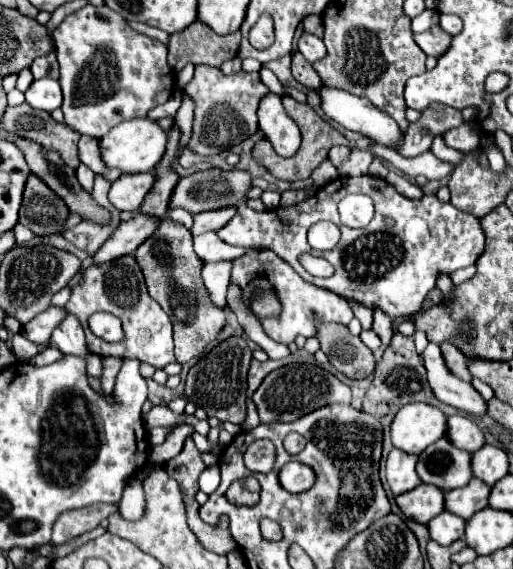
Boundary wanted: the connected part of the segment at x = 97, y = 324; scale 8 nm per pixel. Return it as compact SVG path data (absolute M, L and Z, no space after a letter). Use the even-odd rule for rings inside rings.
M96 312L90 316L90 328L96 336L104 336L108 342L118 342L122 340L122 326L116 316L108 312Z

